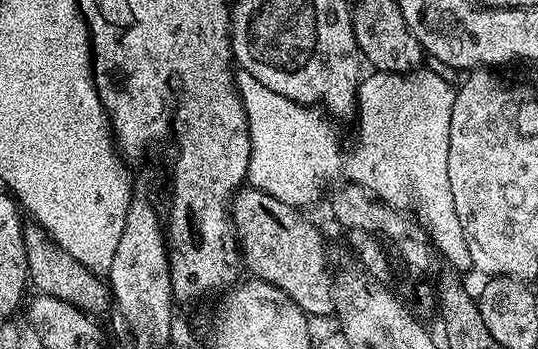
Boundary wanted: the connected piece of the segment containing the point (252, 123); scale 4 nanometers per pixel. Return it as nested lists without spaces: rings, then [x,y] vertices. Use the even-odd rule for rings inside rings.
[[[416,69],[402,75],[376,70],[364,74],[359,81],[357,100],[359,132],[355,135],[355,144],[348,151],[343,151],[339,135],[331,124],[334,122],[322,110],[298,103],[289,97],[281,97],[281,93],[273,93],[273,89],[261,85],[253,73],[236,70],[235,90],[243,102],[251,138],[246,182],[259,191],[269,193],[269,197],[277,197],[277,201],[285,201],[285,205],[300,209],[307,209],[310,203],[317,202],[322,195],[324,198],[325,188],[338,179],[360,183],[386,206],[392,209],[404,207],[412,211],[427,226],[431,233],[430,240],[442,258],[444,255],[456,267],[452,267],[456,272],[470,272],[473,257],[469,255],[469,244],[465,241],[465,232],[461,230],[461,220],[457,218],[453,189],[449,187],[449,117],[453,113],[456,88],[453,83],[451,87],[450,81],[442,79],[437,72],[423,70]]]

